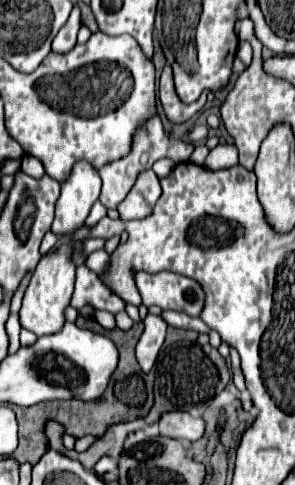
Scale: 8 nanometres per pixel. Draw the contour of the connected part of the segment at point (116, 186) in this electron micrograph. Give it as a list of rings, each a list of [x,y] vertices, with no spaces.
[[[156,115],[152,119],[152,123],[148,123],[144,129],[140,127],[140,131],[136,133],[136,143],[132,145],[132,151],[130,155],[126,155],[124,159],[118,159],[114,163],[108,163],[100,169],[100,179],[102,179],[102,195],[100,195],[100,203],[106,207],[106,209],[116,209],[124,197],[128,195],[128,191],[132,189],[132,185],[136,183],[138,175],[146,169],[150,169],[154,165],[154,161],[162,159],[162,157],[170,157],[174,163],[184,163],[190,159],[194,151],[194,145],[192,143],[184,143],[184,141],[172,141],[164,135],[164,129],[162,129],[162,121],[160,117]]]

